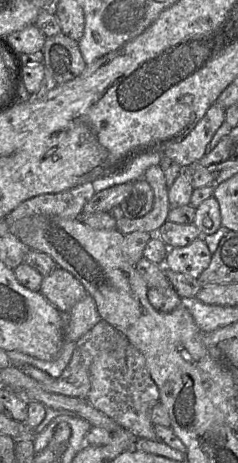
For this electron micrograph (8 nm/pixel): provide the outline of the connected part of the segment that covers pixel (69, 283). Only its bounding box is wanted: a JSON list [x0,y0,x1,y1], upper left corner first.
[40,266,87,314]

